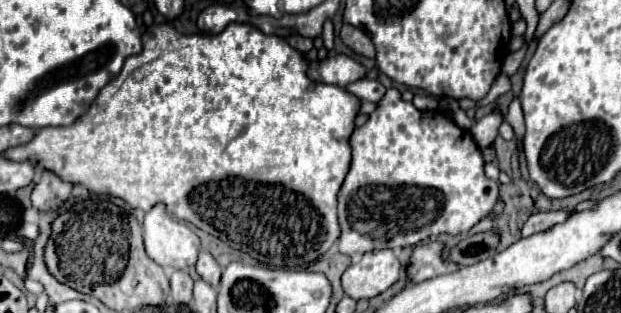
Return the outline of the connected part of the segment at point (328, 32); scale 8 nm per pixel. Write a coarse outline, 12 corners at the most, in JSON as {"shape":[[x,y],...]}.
{"shape":[[332,19],[324,21],[322,39],[324,47],[334,47]]}

